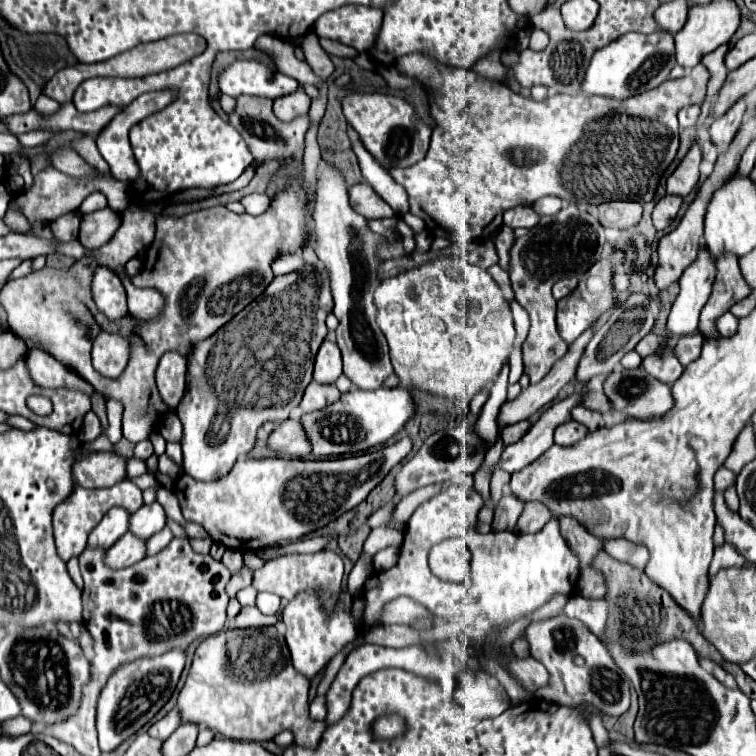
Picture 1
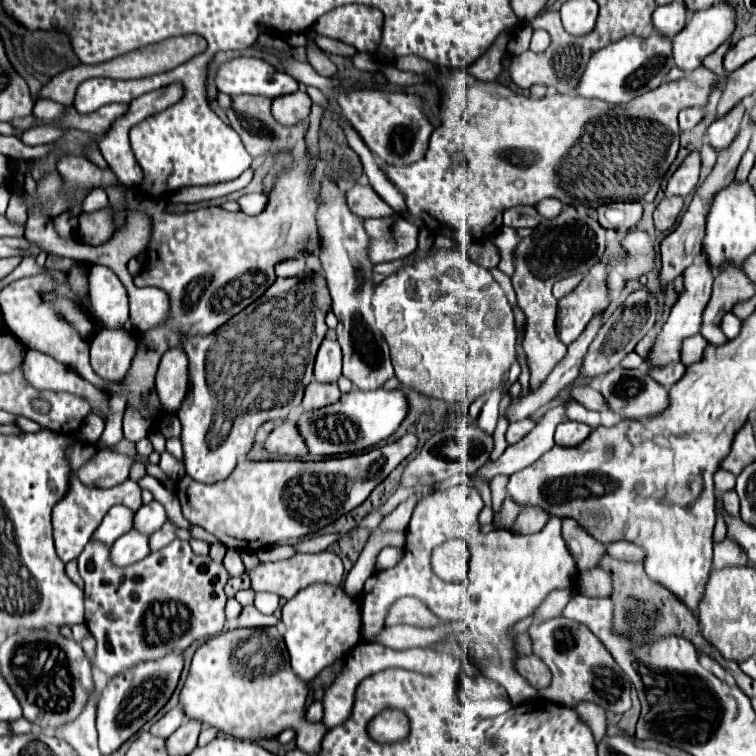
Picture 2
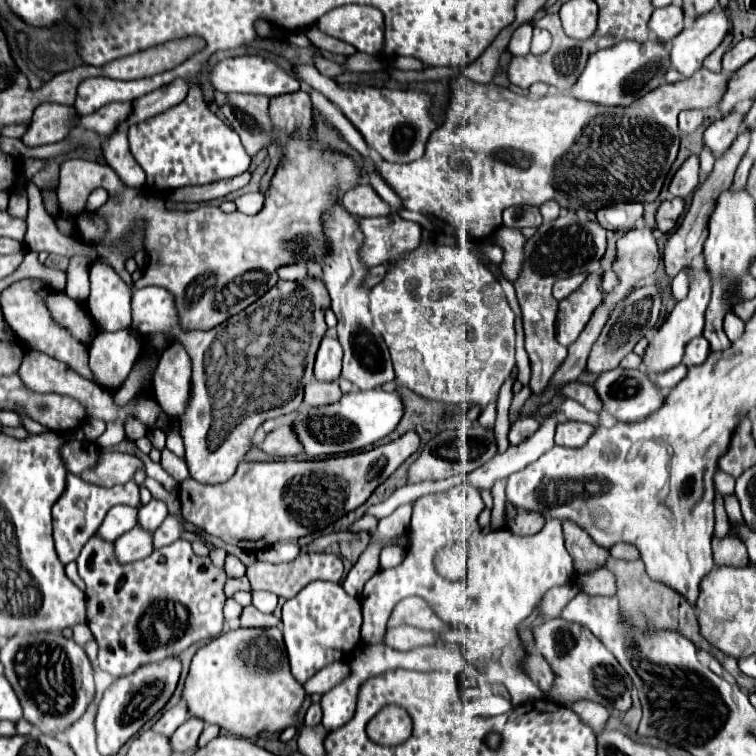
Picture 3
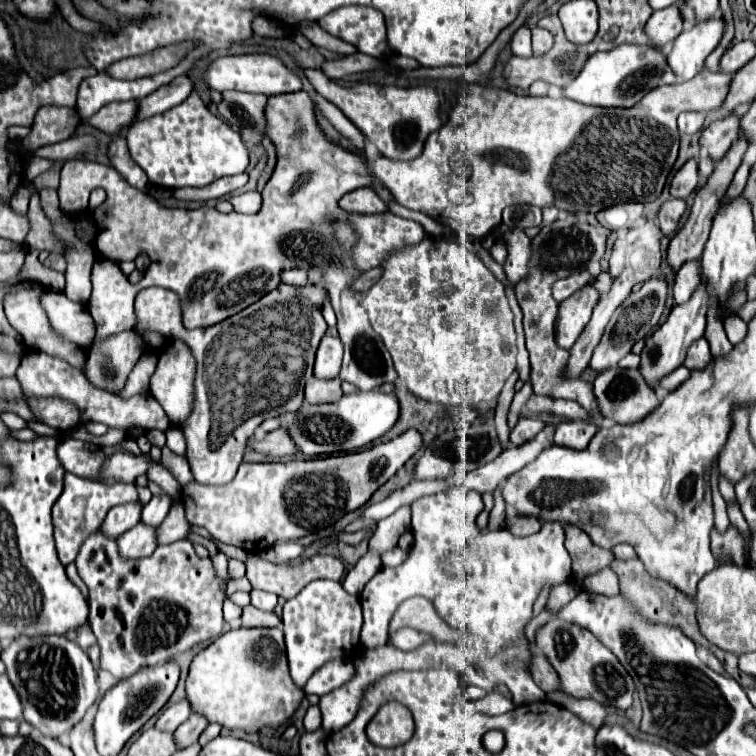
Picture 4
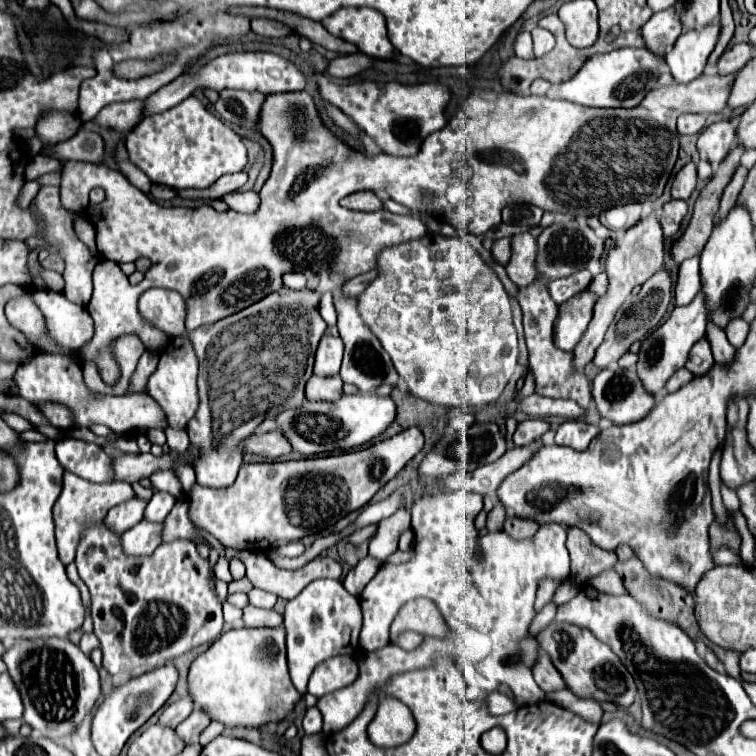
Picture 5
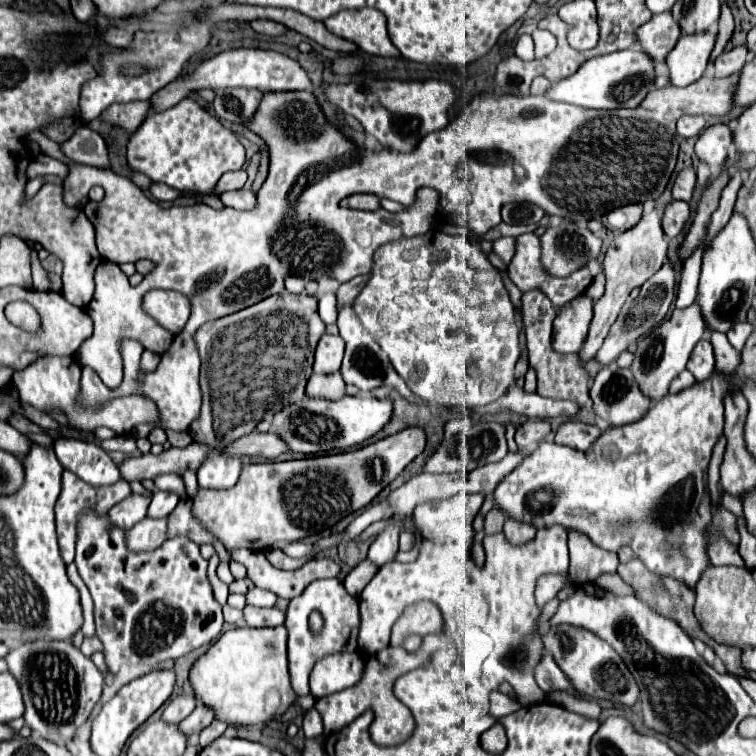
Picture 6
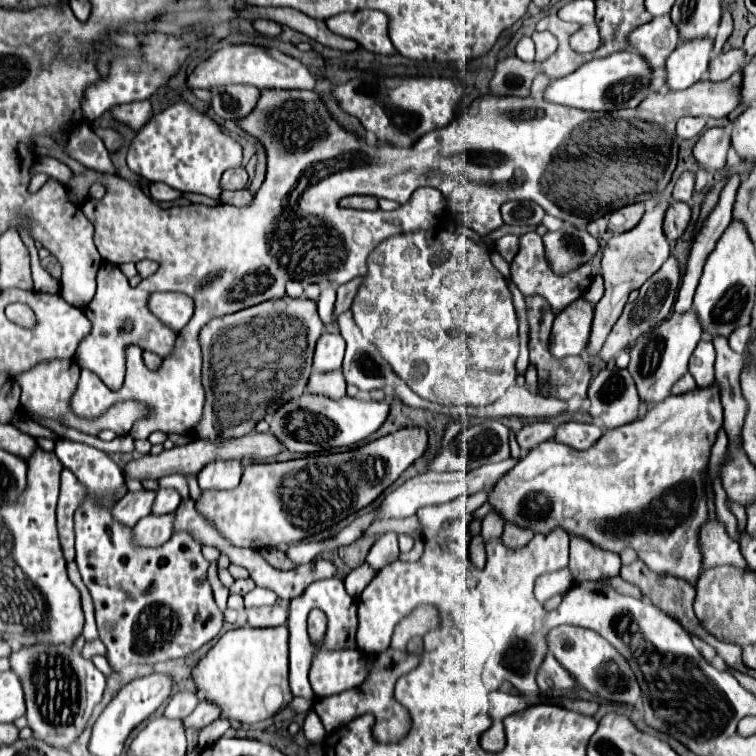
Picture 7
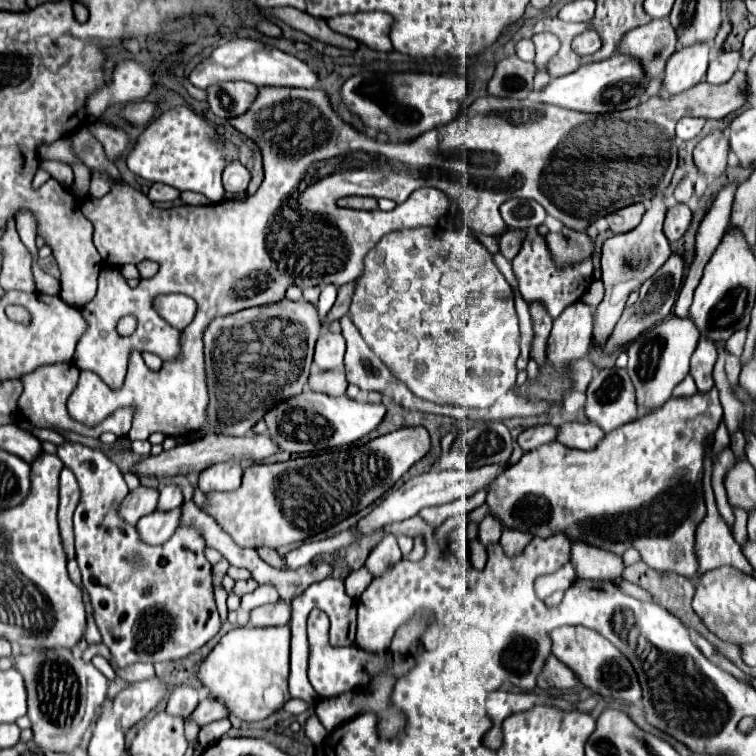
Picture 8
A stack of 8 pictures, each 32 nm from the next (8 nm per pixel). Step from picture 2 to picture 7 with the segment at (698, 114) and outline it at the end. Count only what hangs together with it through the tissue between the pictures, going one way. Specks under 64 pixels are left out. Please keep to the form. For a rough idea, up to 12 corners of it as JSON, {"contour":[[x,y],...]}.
{"contour":[[684,116],[678,120],[678,136],[694,138],[706,126],[706,118]]}

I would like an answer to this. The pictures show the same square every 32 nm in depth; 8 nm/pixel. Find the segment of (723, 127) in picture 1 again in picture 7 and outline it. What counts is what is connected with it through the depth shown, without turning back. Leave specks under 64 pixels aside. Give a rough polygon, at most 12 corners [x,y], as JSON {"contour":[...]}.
{"contour":[[708,128],[696,142],[700,166],[714,172],[726,166],[728,128]]}

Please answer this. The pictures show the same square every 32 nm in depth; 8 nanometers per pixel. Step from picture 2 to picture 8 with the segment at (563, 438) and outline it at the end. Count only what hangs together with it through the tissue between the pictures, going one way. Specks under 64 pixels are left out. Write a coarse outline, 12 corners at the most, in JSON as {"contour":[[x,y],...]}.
{"contour":[[592,422],[562,424],[556,440],[568,448],[592,450],[604,432]]}

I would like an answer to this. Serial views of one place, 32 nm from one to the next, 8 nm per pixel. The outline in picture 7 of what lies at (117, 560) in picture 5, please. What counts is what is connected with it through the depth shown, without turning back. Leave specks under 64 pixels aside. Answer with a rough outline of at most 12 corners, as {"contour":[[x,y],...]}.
{"contour":[[56,440],[92,492],[76,564],[110,668],[218,636],[202,544],[132,548],[100,500],[124,484],[98,448]]}

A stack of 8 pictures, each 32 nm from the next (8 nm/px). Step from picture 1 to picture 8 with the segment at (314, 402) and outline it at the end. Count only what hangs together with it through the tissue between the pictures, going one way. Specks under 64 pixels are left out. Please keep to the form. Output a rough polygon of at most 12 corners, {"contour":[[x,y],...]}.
{"contour":[[344,370],[314,372],[310,390],[344,396]]}

